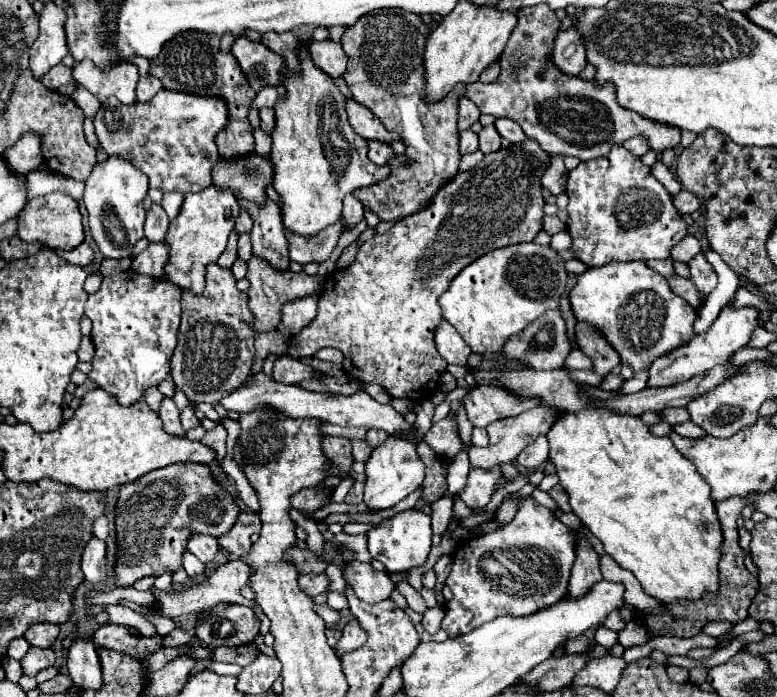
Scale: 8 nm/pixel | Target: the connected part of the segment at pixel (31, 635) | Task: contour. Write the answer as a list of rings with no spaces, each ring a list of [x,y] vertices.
[[[33,624],[31,628],[27,628],[27,632],[23,634],[23,638],[31,644],[31,646],[41,646],[41,648],[51,648],[53,642],[59,636],[59,626],[57,624]]]

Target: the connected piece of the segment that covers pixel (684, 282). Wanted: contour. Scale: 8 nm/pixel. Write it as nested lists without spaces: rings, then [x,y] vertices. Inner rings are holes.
[[[671,276],[671,278],[667,278],[667,280],[669,280],[669,286],[673,286],[673,290],[675,290],[681,298],[685,298],[687,302],[691,302],[697,310],[705,304],[705,296],[697,290],[697,286],[695,286],[691,280],[681,278],[681,276]]]

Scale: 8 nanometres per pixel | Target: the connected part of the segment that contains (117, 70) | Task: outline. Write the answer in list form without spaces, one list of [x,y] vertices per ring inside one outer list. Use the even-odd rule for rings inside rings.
[[[91,60],[75,62],[71,68],[73,80],[77,86],[87,88],[99,102],[105,102],[109,96],[117,96],[121,102],[135,102],[135,86],[139,80],[137,66],[131,62],[117,62],[107,72],[95,66]]]

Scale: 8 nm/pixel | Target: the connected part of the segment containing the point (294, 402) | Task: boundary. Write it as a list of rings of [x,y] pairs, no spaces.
[[[265,372],[253,376],[249,384],[239,386],[235,392],[231,392],[227,398],[221,400],[221,406],[229,412],[255,412],[259,406],[267,406],[275,412],[281,412],[287,418],[315,418],[323,420],[327,424],[337,424],[337,426],[367,426],[367,428],[383,428],[387,434],[393,434],[395,430],[403,430],[409,434],[413,430],[413,424],[407,424],[401,414],[393,410],[389,404],[379,404],[373,400],[367,392],[357,392],[353,396],[343,396],[343,394],[323,394],[323,392],[311,392],[295,384],[281,384],[265,376]]]

